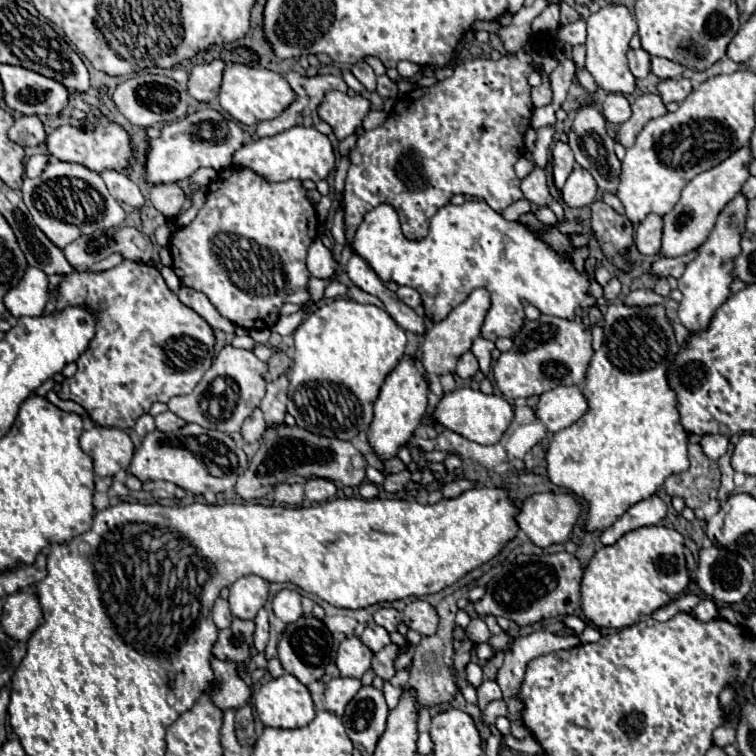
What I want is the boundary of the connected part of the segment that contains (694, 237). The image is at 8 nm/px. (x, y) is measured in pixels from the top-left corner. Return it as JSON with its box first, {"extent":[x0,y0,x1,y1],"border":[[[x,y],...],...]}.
{"extent":[660,146,752,256],"border":[[[742,146],[740,150],[732,152],[724,162],[698,174],[686,184],[678,204],[668,214],[664,214],[664,238],[662,238],[662,250],[660,250],[662,256],[688,254],[710,236],[718,214],[740,192],[742,184],[750,178],[750,172],[748,172],[750,162],[752,162],[752,150],[750,146]]]}

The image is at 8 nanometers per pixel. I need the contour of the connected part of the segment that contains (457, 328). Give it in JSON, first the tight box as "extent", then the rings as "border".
{"extent":[422,288,490,374],"border":[[[476,288],[460,306],[456,306],[444,320],[432,324],[432,328],[426,332],[424,336],[424,344],[422,344],[422,364],[426,368],[426,372],[434,372],[434,374],[446,374],[446,372],[454,372],[454,366],[458,362],[458,358],[468,352],[474,344],[474,340],[480,336],[484,318],[490,310],[490,292],[484,288]]]}

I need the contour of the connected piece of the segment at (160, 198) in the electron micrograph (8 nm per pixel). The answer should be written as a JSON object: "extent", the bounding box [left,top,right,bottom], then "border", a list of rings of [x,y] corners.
{"extent":[150,184,186,222],"border":[[[160,184],[150,190],[150,202],[168,222],[176,220],[178,212],[182,210],[184,198],[186,194],[178,184]]]}

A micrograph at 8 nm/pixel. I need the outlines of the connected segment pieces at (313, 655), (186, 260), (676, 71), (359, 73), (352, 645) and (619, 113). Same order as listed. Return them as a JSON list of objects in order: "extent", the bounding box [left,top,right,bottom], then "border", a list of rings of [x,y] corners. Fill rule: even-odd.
[{"extent":[278,616,332,684],"border":[[[302,616],[294,624],[288,624],[278,644],[278,656],[284,670],[296,676],[302,684],[310,684],[324,676],[324,668],[330,662],[330,654],[332,654],[332,634],[326,628],[326,624],[314,616]]]},{"extent":[170,166,318,328],"border":[[[230,166],[220,170],[208,184],[204,206],[196,218],[182,228],[176,228],[170,238],[172,270],[180,278],[182,286],[204,292],[216,310],[242,328],[272,328],[278,322],[282,304],[304,304],[308,300],[308,270],[306,254],[318,232],[318,218],[312,202],[298,180],[268,182],[264,176],[250,168]]]},{"extent":[652,58,684,78],"border":[[[652,58],[652,72],[658,78],[678,78],[684,72],[684,66],[670,62],[666,58]]]},{"extent":[352,62,376,90],"border":[[[358,62],[358,64],[354,64],[352,68],[352,74],[366,86],[366,90],[376,90],[376,76],[374,76],[374,72],[372,72],[372,68],[366,64],[366,62]]]},{"extent":[336,636,372,678],"border":[[[356,636],[346,638],[336,656],[336,666],[342,676],[352,676],[352,678],[362,678],[362,674],[370,668],[372,662],[372,650],[366,648]]]},{"extent":[602,94,632,124],"border":[[[608,94],[608,98],[602,104],[602,114],[610,124],[622,124],[630,118],[632,110],[628,104],[628,98],[622,94]]]}]

